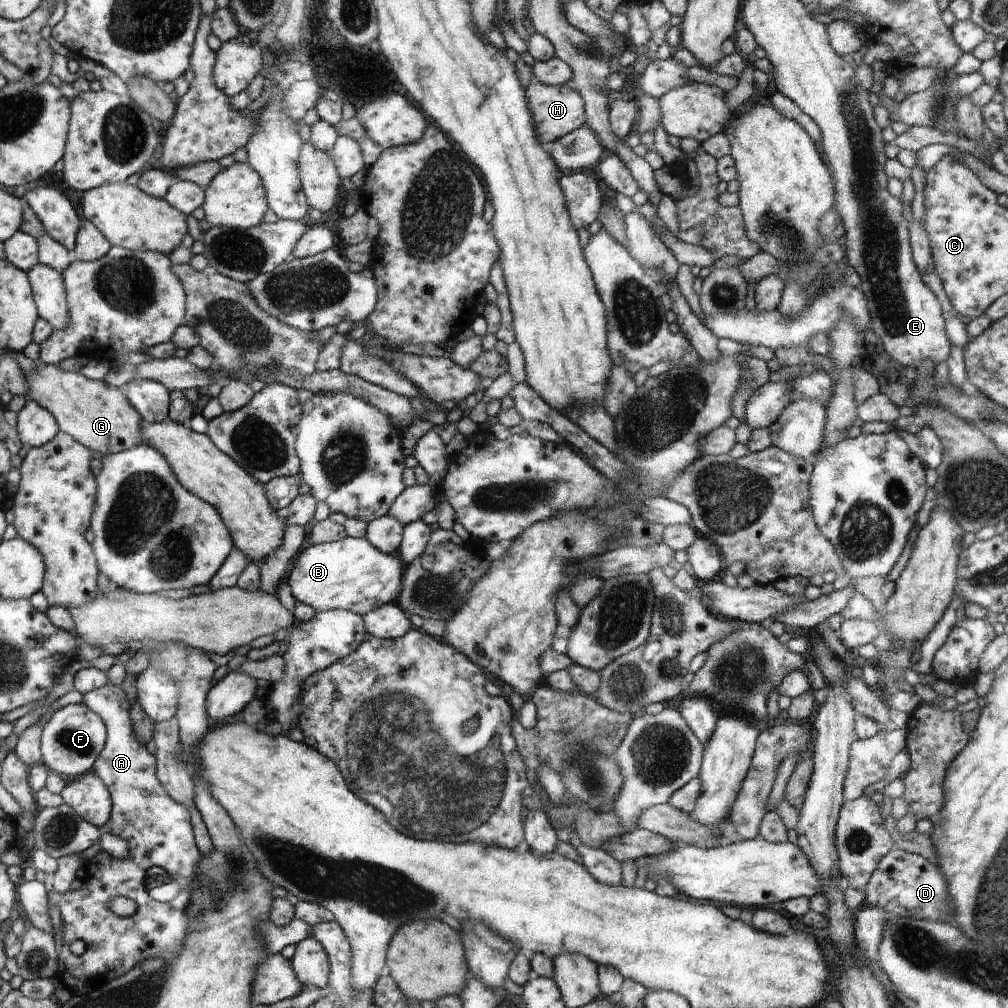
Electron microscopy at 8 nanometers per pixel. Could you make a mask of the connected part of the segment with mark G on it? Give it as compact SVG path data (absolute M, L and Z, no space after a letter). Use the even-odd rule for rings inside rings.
M35 360L36 370L25 374L27 400L48 409L59 423L59 430L75 437L80 444L98 454L109 455L128 450L142 440L142 417L130 398L118 387L103 380L85 377L78 371L66 371L53 364Z

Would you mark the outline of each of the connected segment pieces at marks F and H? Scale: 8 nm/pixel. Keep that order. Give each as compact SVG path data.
M82 703L70 704L54 711L41 734L41 758L48 770L62 776L80 776L88 772L107 744L107 725L91 708Z
M532 80L527 88L527 100L530 112L535 118L536 134L544 144L551 144L565 134L579 129L586 122L585 104L580 93L566 85L545 85Z

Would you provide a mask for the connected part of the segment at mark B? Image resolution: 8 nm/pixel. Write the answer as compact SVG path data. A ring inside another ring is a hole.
M347 536L344 540L308 546L295 563L288 576L292 594L296 601L310 605L315 611L344 609L364 616L396 600L398 574L403 582L402 564L396 554L380 552L369 540L360 537Z

